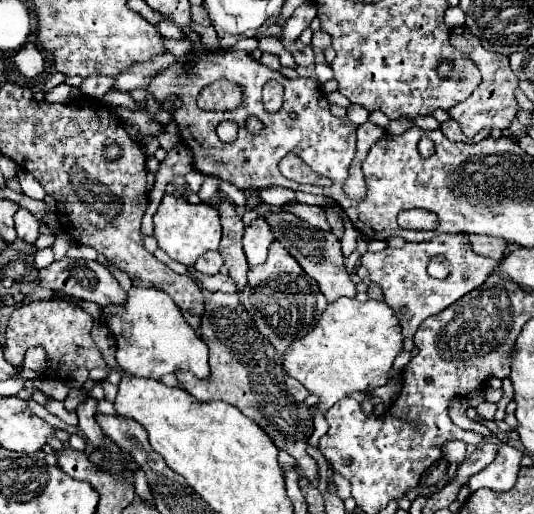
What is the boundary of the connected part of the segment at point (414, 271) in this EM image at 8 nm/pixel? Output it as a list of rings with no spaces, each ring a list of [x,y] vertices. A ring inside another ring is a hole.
[[[442,234],[430,242],[420,242],[420,244],[408,242],[404,248],[384,248],[382,252],[366,252],[364,256],[360,256],[360,266],[364,266],[370,274],[370,280],[382,288],[384,300],[392,308],[402,308],[402,306],[408,308],[408,312],[400,320],[404,338],[412,338],[418,326],[426,318],[446,310],[464,294],[478,288],[492,274],[496,260],[476,256],[466,242],[468,240],[464,234]],[[436,254],[444,254],[452,262],[452,270],[446,280],[434,280],[426,272],[428,260]]]

